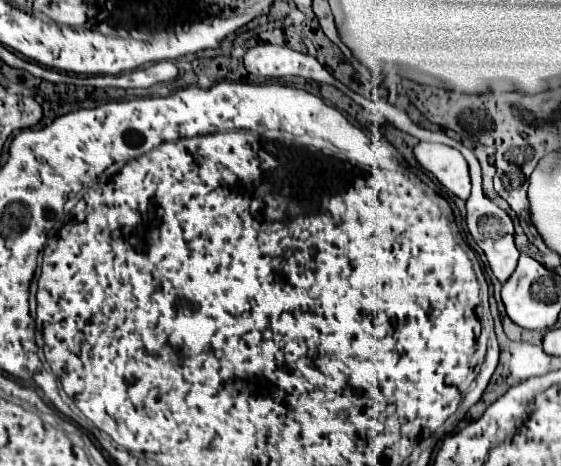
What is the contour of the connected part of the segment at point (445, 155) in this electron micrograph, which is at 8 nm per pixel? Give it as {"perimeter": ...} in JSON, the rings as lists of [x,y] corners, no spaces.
{"perimeter":[[[418,143],[414,147],[416,161],[430,171],[448,191],[466,199],[470,193],[470,173],[460,151],[440,143]]]}

